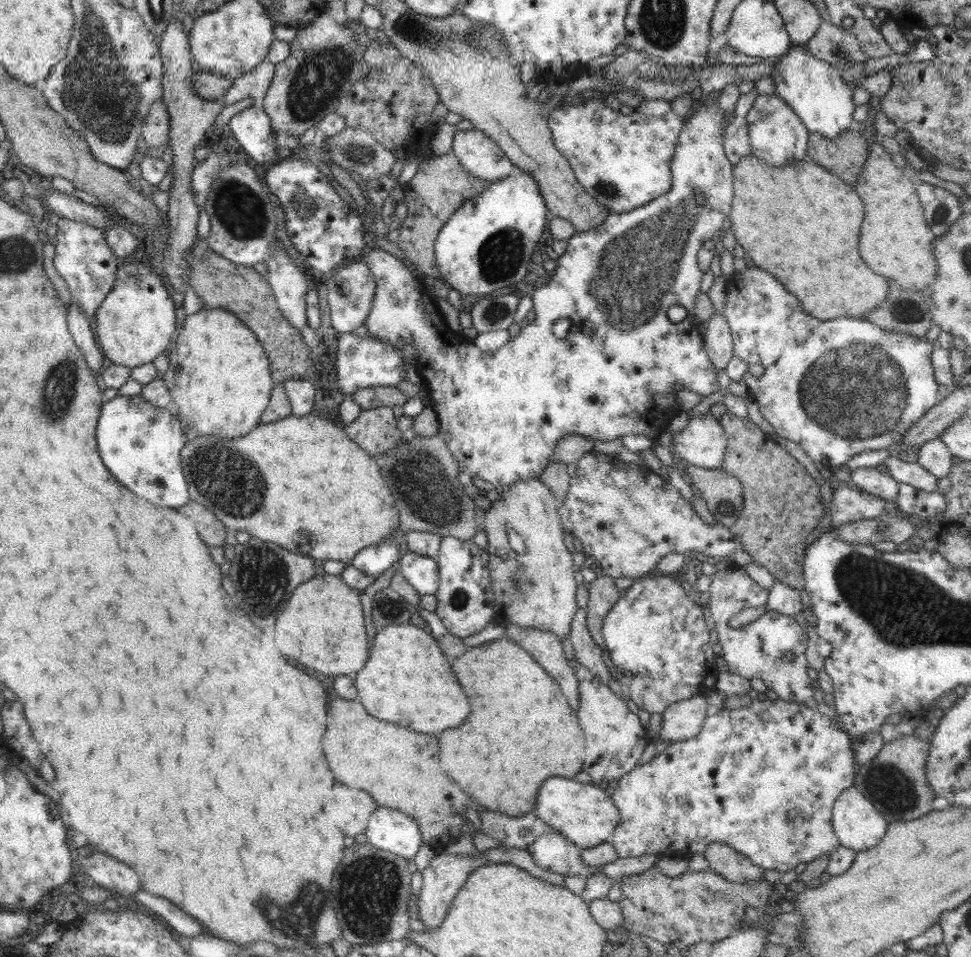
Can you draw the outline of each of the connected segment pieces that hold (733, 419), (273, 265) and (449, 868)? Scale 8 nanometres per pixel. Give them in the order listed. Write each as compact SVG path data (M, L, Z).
M724 414L719 419L727 439L726 454L720 468L733 474L743 486L743 510L741 518L730 527L736 538L743 544L743 550L752 557L756 565L769 570L778 581L788 584L796 590L805 590L803 577L803 558L805 555L806 538L812 534L823 518L825 512L822 506L822 495L818 483L810 477L804 466L795 460L770 435L764 433L751 420L742 420L734 414Z
M278 251L265 260L269 282L280 312L298 332L309 328L306 318L306 295L311 280L306 271L292 262L286 251Z
M445 852L431 855L429 866L421 872L424 882L416 902L418 905L418 919L422 921L425 931L434 931L436 927L442 925L448 909L452 905L456 894L466 884L466 879L470 876L470 872L474 872L478 868L484 868L489 864L491 863L484 859L484 855L481 852L479 852L478 857L468 857L464 854L447 854Z

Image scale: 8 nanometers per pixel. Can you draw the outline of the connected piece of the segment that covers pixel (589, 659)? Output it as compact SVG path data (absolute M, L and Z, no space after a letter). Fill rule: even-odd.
M585 608L576 611L570 625L569 638L577 662L608 685L611 681L610 673L613 667L607 662L605 648L594 642L587 629L587 610Z

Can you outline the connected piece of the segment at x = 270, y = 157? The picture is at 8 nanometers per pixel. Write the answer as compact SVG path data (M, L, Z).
M260 105L246 108L234 115L228 124L244 152L260 165L275 164L277 140L271 118Z

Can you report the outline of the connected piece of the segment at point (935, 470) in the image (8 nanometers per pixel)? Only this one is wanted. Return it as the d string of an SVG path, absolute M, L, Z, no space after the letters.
M939 439L926 442L918 448L917 462L929 470L937 479L950 476L952 469L954 469L952 459L953 455L950 450Z

